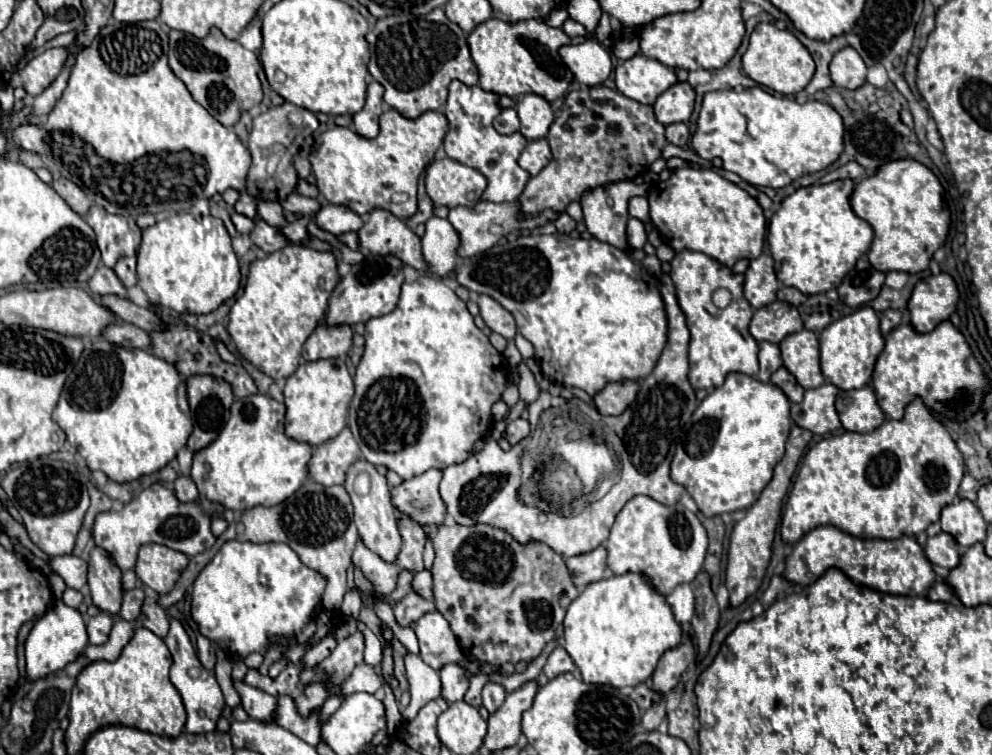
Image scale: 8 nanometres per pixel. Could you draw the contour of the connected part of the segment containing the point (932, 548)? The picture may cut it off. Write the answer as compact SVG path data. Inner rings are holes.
M940 533L936 537L930 537L924 551L934 565L940 565L946 569L954 569L960 561L958 543L950 533Z

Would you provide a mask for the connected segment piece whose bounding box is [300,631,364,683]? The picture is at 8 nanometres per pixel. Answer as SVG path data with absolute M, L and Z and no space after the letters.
M356 631L348 639L340 641L338 647L332 651L330 657L326 657L320 665L312 669L304 669L300 675L302 683L314 683L314 681L328 681L328 683L340 683L344 681L344 675L348 677L352 669L362 663L364 659L364 635Z

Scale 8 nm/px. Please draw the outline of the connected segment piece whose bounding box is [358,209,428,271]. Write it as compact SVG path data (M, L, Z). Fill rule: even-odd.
M374 209L360 233L360 245L376 255L396 255L418 271L428 271L422 257L420 237L390 211Z

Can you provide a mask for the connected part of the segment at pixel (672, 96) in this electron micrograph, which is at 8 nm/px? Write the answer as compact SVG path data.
M678 81L670 89L666 89L654 103L656 119L664 125L688 121L694 109L696 91L688 81Z

